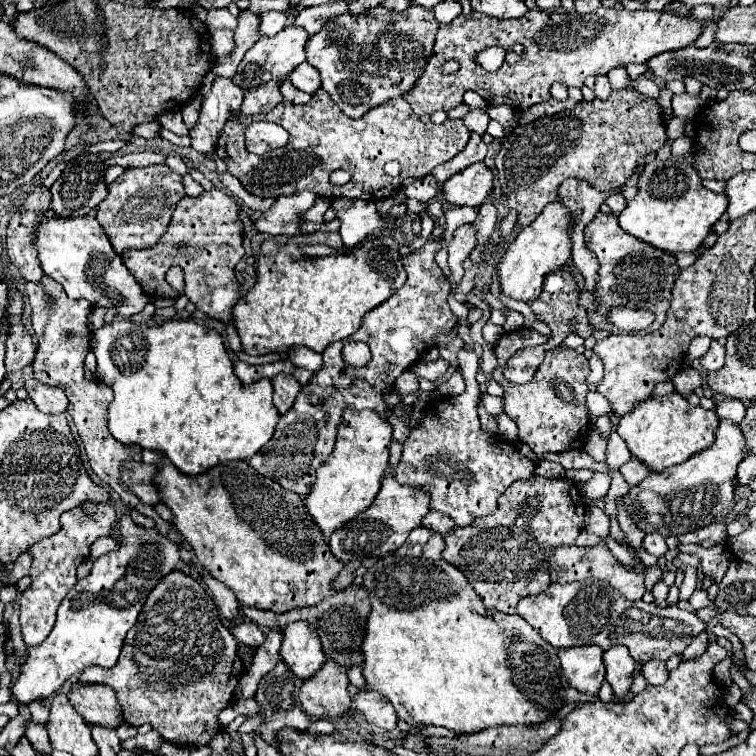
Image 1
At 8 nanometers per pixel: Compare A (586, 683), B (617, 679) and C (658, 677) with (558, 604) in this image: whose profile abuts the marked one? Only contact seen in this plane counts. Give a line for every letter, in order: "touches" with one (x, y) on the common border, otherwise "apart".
A: touches (583, 645)
B: touches (626, 648)
C: touches (652, 659)

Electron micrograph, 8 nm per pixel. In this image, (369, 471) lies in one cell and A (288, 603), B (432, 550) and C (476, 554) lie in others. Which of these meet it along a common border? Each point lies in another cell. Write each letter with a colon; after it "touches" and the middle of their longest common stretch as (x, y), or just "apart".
A: touches (313, 519)
B: apart
C: apart

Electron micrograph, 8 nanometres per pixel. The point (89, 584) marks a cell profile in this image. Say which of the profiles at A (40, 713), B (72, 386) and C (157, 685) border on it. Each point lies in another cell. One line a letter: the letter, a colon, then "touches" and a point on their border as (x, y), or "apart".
A: touches (37, 702)
B: touches (169, 539)
C: touches (129, 628)

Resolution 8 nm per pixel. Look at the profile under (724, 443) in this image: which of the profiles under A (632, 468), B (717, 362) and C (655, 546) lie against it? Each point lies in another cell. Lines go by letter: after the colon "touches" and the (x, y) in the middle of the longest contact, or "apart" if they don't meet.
A: touches (641, 480)
B: apart
C: touches (656, 531)

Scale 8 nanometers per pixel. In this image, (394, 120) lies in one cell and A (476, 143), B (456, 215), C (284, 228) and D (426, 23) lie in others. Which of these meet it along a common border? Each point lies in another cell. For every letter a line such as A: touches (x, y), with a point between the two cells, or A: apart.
A: touches (454, 156)
B: apart
C: touches (299, 192)
D: touches (366, 111)

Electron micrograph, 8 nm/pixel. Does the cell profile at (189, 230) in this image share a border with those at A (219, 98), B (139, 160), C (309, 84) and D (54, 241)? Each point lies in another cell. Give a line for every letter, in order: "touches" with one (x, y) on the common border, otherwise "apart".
A: apart
B: apart
C: apart
D: touches (136, 278)

